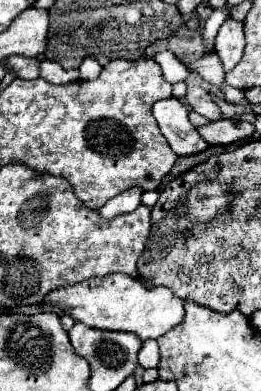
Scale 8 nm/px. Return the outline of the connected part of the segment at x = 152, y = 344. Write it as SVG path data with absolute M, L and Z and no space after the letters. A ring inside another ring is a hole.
M154 339L142 343L138 353L138 363L144 369L156 368L159 362L159 347Z

